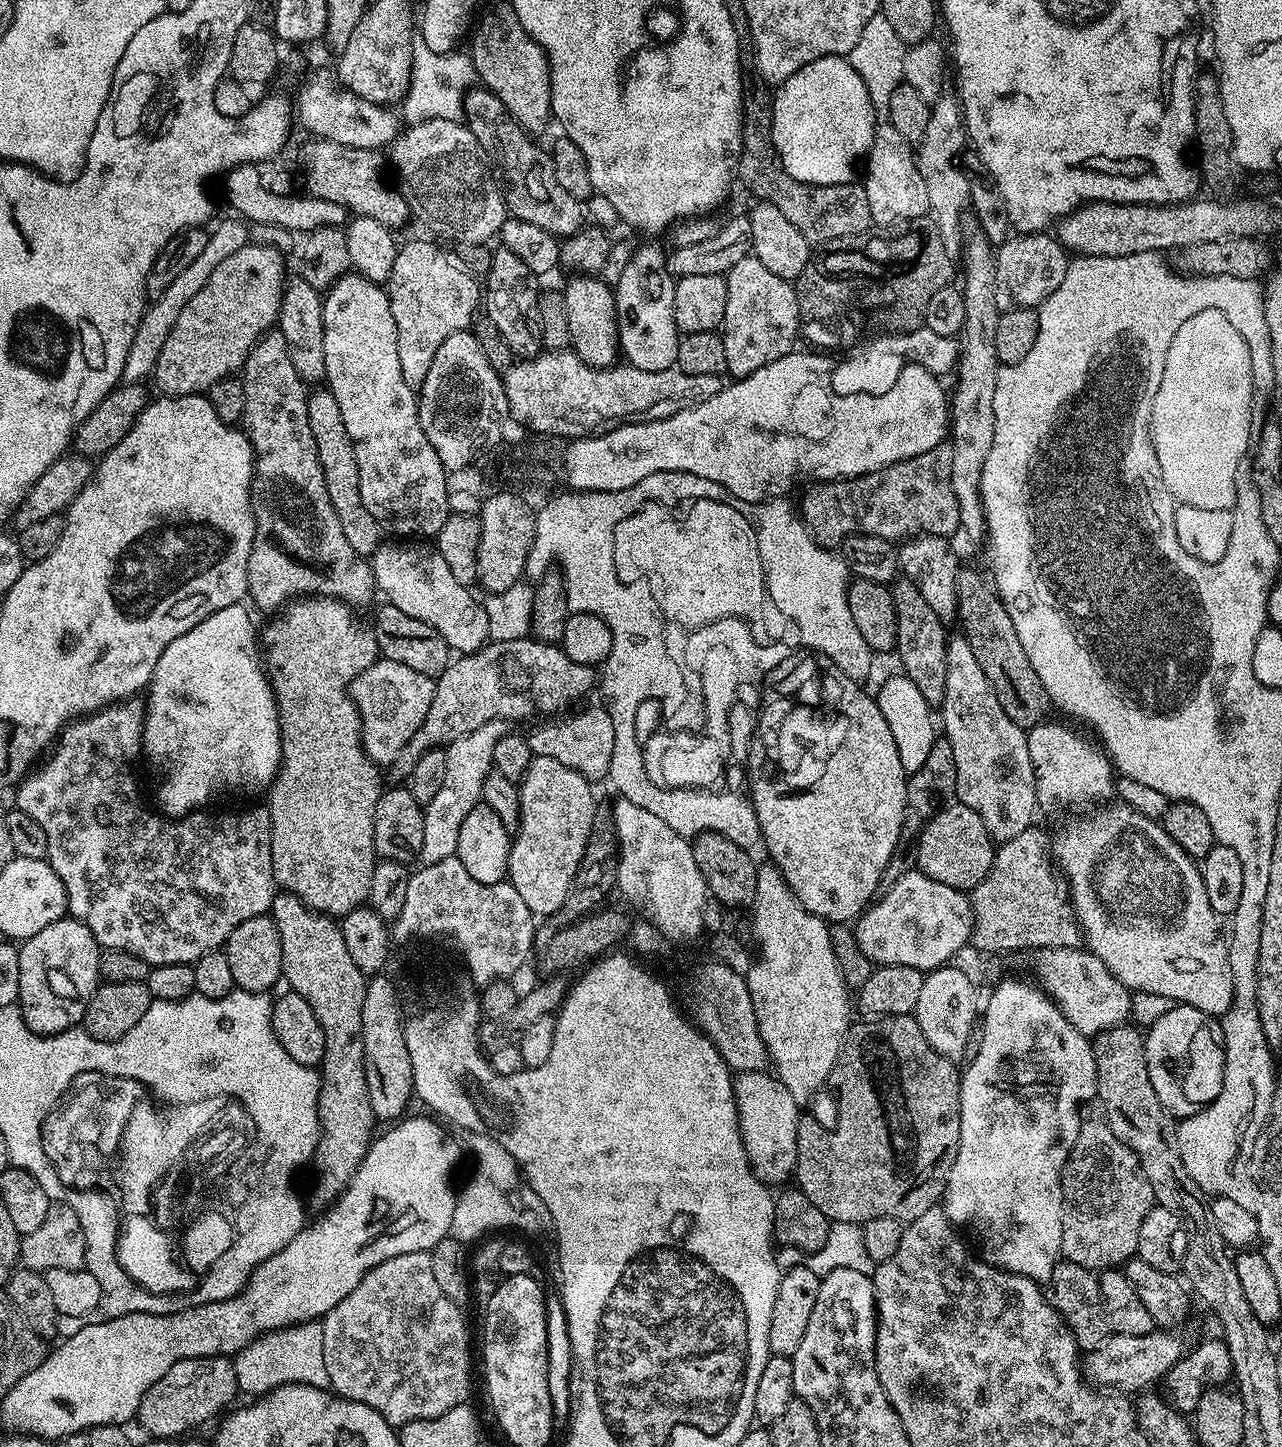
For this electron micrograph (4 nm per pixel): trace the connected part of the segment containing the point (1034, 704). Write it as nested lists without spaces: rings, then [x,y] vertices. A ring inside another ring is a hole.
[[[968,566],[961,567],[956,575],[956,601],[958,624],[964,627],[961,628],[962,635],[970,642],[970,650],[974,650],[978,666],[982,666],[982,674],[986,674],[990,686],[994,686],[994,694],[998,694],[998,702],[1002,702],[1008,717],[1025,730],[1041,723],[1046,716],[1044,711],[1050,708],[1048,694],[1026,650],[1019,648],[1018,630],[1014,630],[1014,622],[1006,606],[996,595],[996,589],[986,579],[985,573],[983,576]]]

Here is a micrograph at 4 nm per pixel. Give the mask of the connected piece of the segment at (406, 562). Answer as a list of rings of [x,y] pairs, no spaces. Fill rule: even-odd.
[[[388,540],[381,541],[379,547],[375,549],[370,557],[370,563],[372,566],[372,573],[375,575],[375,582],[377,589],[380,594],[384,594],[384,598],[392,603],[398,608],[398,610],[405,611],[406,614],[410,615],[412,618],[418,618],[422,622],[426,622],[427,625],[434,626],[441,634],[443,640],[447,642],[449,649],[458,653],[459,655],[464,655],[466,653],[477,652],[480,648],[484,647],[489,639],[489,619],[486,617],[486,610],[483,603],[477,598],[477,600],[472,596],[472,590],[464,585],[455,578],[454,574],[451,573],[450,566],[446,563],[446,558],[442,557],[439,550],[436,549],[435,545],[428,544],[428,546],[414,546],[411,541],[408,540],[393,540],[394,542],[388,542]]]

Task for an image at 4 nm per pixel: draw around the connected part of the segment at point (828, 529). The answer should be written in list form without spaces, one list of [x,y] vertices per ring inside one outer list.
[[[945,442],[934,446],[934,450],[926,450],[926,454],[906,458],[902,462],[891,464],[882,470],[874,470],[865,476],[855,476],[849,480],[816,482],[809,487],[812,489],[801,498],[800,504],[798,503],[798,515],[809,534],[822,547],[830,549],[843,545],[847,536],[877,536],[893,542],[921,534],[952,538],[952,535],[960,532],[958,502],[954,498],[952,485],[953,466],[954,450],[951,443]]]

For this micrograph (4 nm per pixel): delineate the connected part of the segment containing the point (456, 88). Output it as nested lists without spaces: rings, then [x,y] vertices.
[[[422,38],[412,41],[412,73],[410,74],[410,86],[408,93],[402,101],[402,116],[408,124],[421,124],[423,120],[460,120],[464,115],[464,93],[473,87],[477,79],[476,71],[472,68],[471,55],[460,53],[460,50],[453,50],[446,53],[434,51]]]

